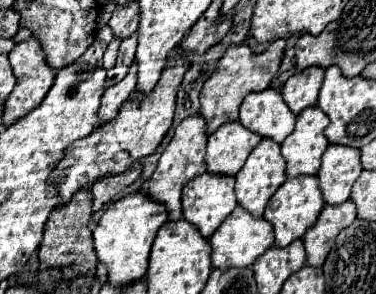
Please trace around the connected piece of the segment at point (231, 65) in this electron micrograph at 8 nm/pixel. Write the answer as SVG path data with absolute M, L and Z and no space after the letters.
M285 39L273 41L263 53L253 53L245 43L231 45L225 51L225 55L217 63L217 69L201 89L201 115L207 121L207 133L213 133L227 121L235 121L239 117L239 105L247 93L263 91L269 87L271 79L281 67L283 53L285 53Z

